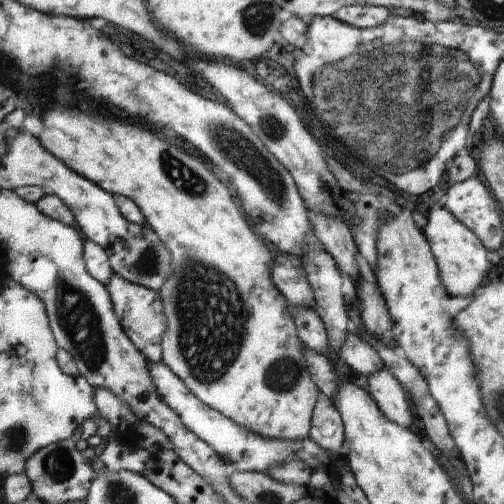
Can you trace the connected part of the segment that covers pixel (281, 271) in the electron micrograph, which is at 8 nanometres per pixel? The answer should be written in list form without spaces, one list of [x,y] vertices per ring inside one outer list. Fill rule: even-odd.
[[[281,253],[277,254],[277,261],[271,270],[271,276],[276,288],[279,288],[279,291],[287,297],[292,307],[313,310],[315,298],[311,296],[312,288],[309,280],[298,268],[292,267]]]

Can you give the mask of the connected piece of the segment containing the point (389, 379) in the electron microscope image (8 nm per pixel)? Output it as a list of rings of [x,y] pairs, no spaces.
[[[382,368],[376,374],[367,378],[367,391],[376,401],[388,420],[404,428],[412,426],[412,414],[408,410],[406,394],[402,386],[398,384],[398,379],[388,369]]]

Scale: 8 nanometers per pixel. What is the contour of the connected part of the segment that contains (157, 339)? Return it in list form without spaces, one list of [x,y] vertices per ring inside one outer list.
[[[114,272],[114,278],[107,285],[110,290],[111,300],[116,300],[116,312],[120,312],[120,320],[124,320],[124,328],[128,328],[128,336],[136,340],[136,348],[148,356],[150,363],[160,363],[163,360],[162,340],[166,334],[166,314],[162,312],[160,292],[147,289],[143,285],[132,284]]]

